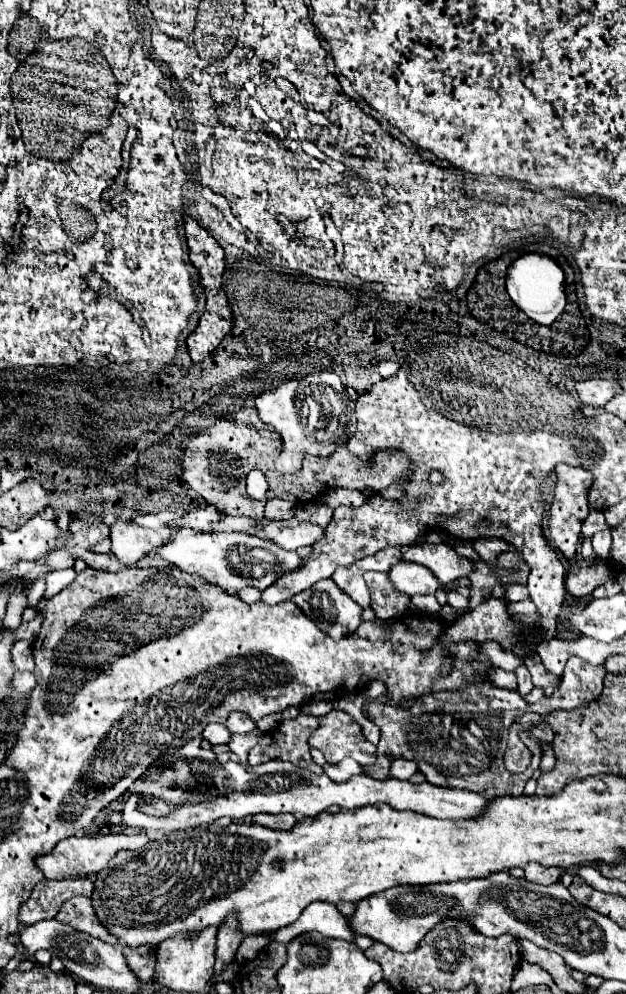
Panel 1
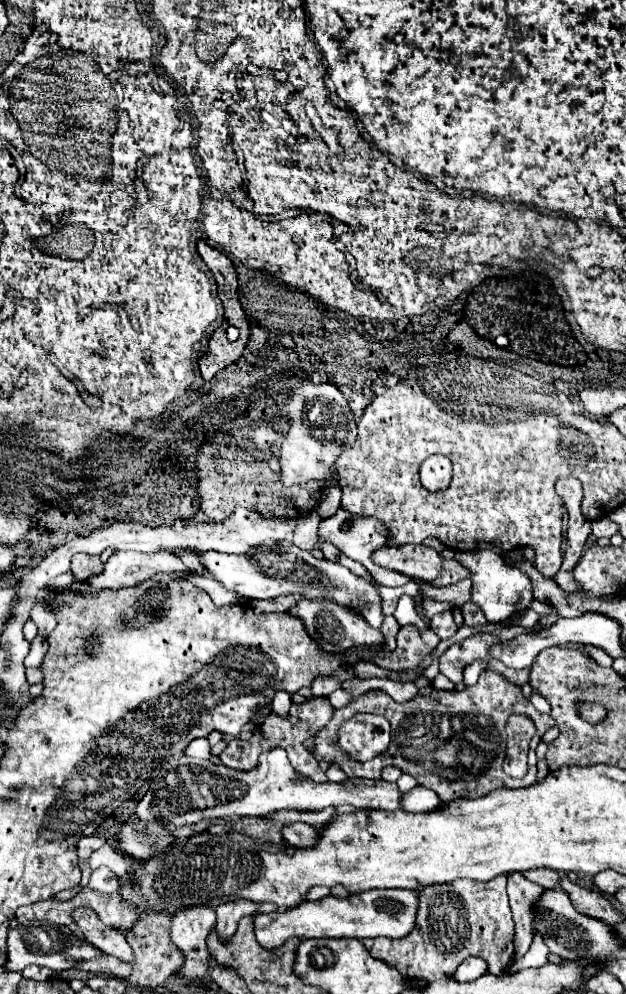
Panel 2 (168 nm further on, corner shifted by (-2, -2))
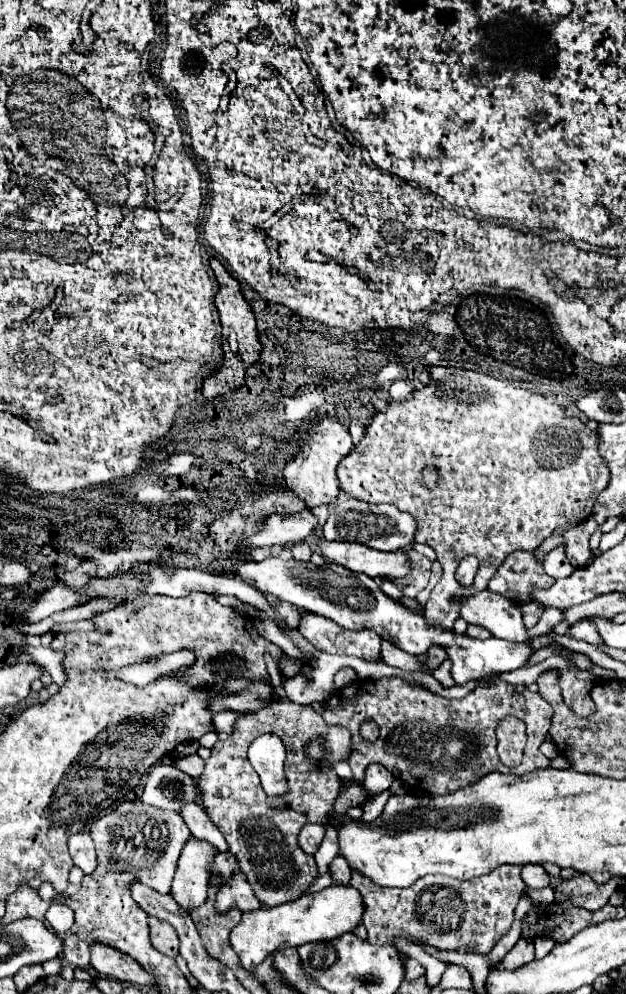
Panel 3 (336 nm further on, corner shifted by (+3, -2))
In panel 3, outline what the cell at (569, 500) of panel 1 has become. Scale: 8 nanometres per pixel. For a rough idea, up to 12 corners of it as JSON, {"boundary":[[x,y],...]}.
{"boundary":[[563,548],[545,554],[543,568],[551,578],[567,578],[575,568]]}

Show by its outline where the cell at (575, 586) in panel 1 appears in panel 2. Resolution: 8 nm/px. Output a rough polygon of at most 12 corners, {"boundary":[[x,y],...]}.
{"boundary":[[560,570],[554,576],[562,590],[578,590],[572,572]]}

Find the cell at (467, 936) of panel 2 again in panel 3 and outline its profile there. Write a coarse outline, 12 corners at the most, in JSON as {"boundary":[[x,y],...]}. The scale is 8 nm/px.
{"boundary":[[505,864],[465,882],[383,888],[353,870],[373,944],[411,934],[489,954],[523,880]]}

